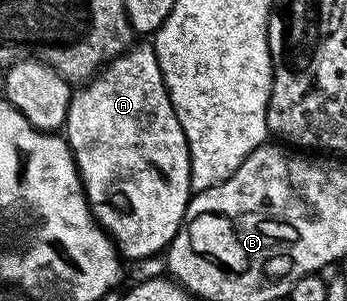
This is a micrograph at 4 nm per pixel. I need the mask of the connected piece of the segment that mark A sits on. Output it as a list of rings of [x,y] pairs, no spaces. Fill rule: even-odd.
[[[133,44],[104,66],[91,81],[81,84],[70,99],[62,133],[72,148],[92,215],[115,240],[121,258],[141,261],[143,257],[163,254],[180,230],[194,190],[186,135],[166,91],[155,48],[151,44]]]

